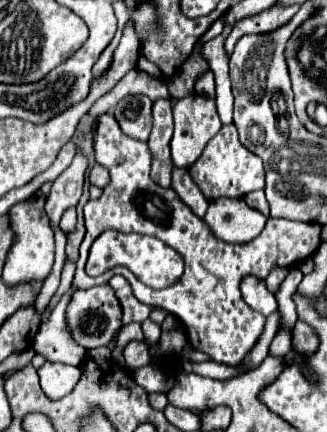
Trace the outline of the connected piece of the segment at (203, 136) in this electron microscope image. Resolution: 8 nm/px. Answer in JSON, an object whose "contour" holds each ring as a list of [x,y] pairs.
{"contour":[[[190,95],[178,101],[174,105],[174,137],[170,142],[174,165],[190,167],[220,127],[222,123],[218,119],[214,99]]]}

